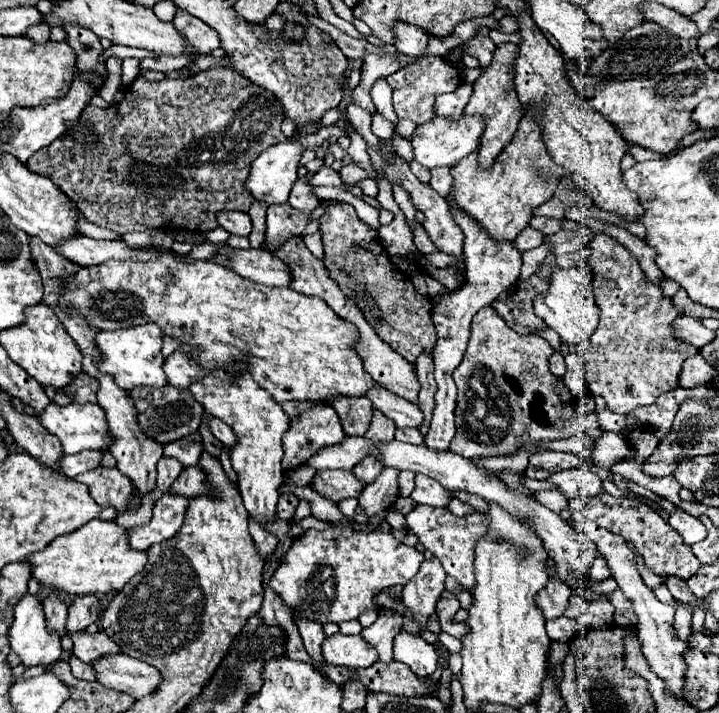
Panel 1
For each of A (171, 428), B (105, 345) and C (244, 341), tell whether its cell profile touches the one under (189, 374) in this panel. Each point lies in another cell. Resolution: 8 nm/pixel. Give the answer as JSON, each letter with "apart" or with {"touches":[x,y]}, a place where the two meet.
{"A":{"touches":[177,387]},"B":{"touches":[164,371]},"C":{"touches":[194,358]}}

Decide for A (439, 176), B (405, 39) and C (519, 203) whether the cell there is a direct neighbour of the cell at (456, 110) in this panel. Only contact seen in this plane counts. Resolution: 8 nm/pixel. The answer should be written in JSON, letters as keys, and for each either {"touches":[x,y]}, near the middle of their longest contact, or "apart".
{"A":"apart","B":"apart","C":"apart"}

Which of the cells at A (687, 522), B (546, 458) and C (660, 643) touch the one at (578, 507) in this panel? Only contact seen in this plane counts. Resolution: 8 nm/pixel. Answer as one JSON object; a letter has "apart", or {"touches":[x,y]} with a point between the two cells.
{"A":{"touches":[679,534]},"B":"apart","C":{"touches":[601,527]}}

